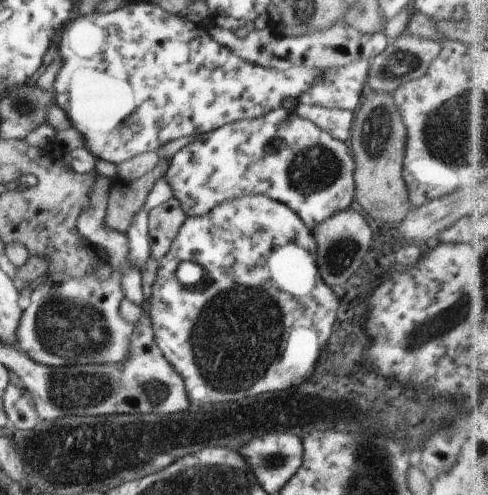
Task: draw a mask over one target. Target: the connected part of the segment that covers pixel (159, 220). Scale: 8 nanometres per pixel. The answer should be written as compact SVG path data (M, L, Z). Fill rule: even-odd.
M174 197L150 212L148 218L150 258L159 261L164 257L186 218L187 215L182 211L180 202Z

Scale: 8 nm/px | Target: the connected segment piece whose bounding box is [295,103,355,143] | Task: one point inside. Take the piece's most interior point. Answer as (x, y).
(338, 122)

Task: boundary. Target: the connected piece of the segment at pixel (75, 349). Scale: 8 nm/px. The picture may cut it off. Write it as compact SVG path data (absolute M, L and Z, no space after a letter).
M112 268L110 277L100 280L96 275L84 278L70 278L58 284L47 282L37 287L31 295L32 303L24 310L20 331L16 334L17 348L22 350L33 362L51 367L63 367L73 364L122 364L128 360L130 338L134 324L120 318L120 304L126 299L122 290L122 274Z

